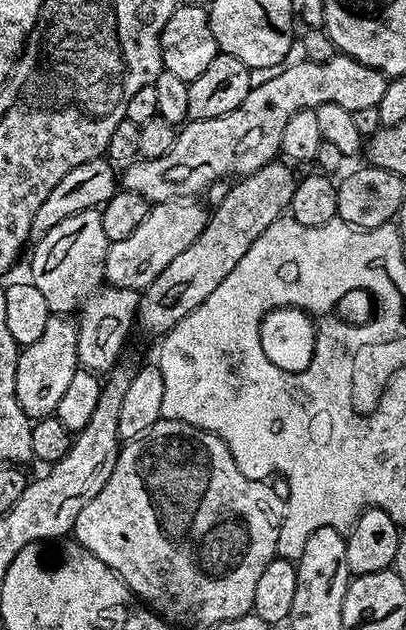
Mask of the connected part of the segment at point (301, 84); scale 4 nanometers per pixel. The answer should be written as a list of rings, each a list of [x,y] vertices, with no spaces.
[[[334,54],[327,62],[305,59],[299,62],[299,66],[291,66],[286,72],[270,78],[267,82],[254,84],[247,98],[243,98],[243,103],[235,106],[231,114],[223,114],[219,118],[189,120],[178,131],[175,146],[171,146],[171,150],[167,150],[163,158],[137,158],[132,163],[126,163],[123,168],[125,173],[122,171],[119,176],[120,187],[131,194],[139,194],[148,200],[150,205],[200,197],[200,192],[201,195],[208,193],[212,184],[220,184],[226,178],[246,176],[259,170],[259,166],[267,166],[271,161],[278,159],[283,142],[283,129],[287,126],[287,118],[291,118],[291,114],[299,114],[299,110],[308,108],[316,110],[324,104],[343,106],[343,110],[352,113],[375,107],[379,98],[383,98],[383,90],[387,90],[388,85],[389,80],[383,73],[371,66],[363,66],[363,62],[350,56]]]

